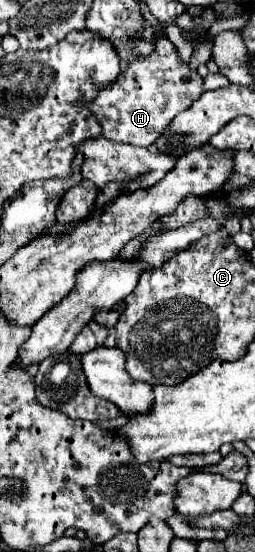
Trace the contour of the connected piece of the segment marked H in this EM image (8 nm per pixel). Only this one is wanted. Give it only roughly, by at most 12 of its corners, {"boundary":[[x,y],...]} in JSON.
{"boundary":[[166,35],[86,103],[102,135],[150,147],[202,95]]}

